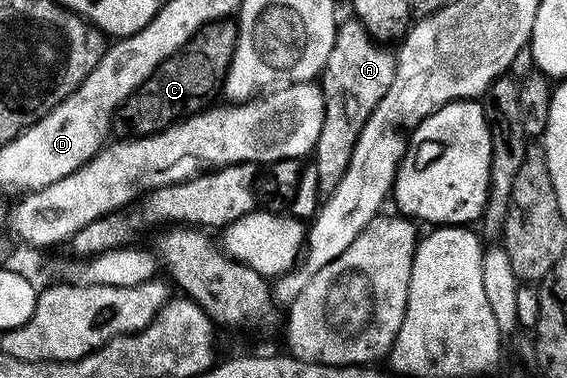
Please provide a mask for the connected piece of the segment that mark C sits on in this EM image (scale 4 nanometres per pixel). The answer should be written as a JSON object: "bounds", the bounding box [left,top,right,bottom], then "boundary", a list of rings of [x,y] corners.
{"bounds":[112,19,237,139],"boundary":[[[230,19],[213,21],[196,31],[189,43],[183,45],[181,53],[164,59],[164,63],[156,67],[154,74],[127,99],[126,104],[118,108],[112,122],[113,132],[122,139],[135,135],[148,137],[167,129],[175,121],[199,112],[207,104],[206,96],[225,82],[237,38],[237,24]]]}

